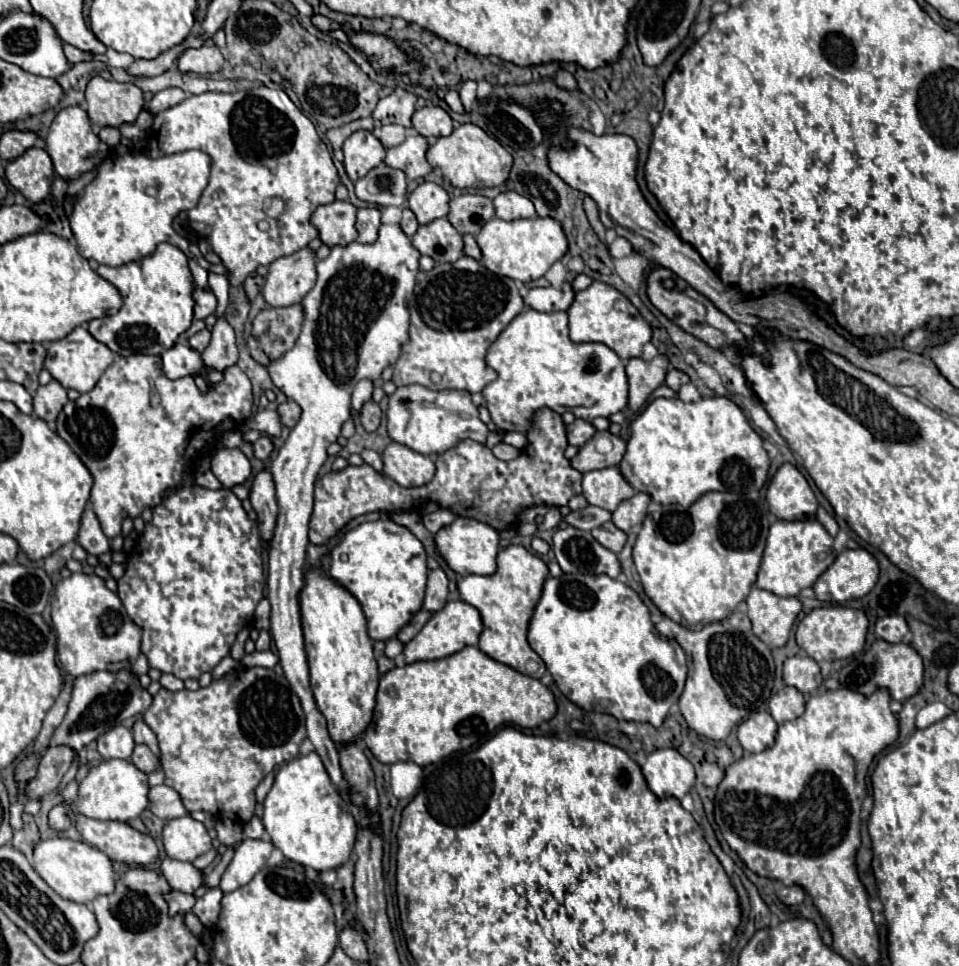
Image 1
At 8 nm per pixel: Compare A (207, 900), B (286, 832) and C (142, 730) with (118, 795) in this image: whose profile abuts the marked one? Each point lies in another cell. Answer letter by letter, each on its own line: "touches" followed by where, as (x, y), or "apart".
A: apart
B: apart
C: apart

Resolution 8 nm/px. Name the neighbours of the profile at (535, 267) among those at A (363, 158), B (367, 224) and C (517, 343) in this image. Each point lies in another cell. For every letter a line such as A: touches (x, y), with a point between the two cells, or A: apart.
A: apart
B: apart
C: apart

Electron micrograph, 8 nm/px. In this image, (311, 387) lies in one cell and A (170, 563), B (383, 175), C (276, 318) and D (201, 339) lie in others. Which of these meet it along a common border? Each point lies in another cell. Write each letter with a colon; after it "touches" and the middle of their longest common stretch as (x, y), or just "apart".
A: touches (265, 585)
B: touches (392, 205)
C: touches (295, 340)
D: apart

